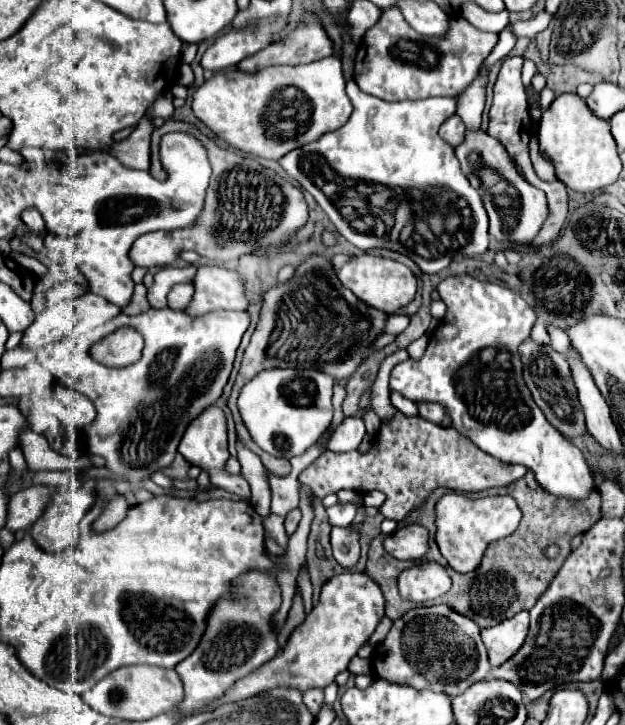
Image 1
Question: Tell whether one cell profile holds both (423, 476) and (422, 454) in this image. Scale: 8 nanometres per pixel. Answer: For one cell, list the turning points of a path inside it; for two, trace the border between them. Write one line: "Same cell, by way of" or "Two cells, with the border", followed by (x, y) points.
Same cell, by way of (431, 465)

